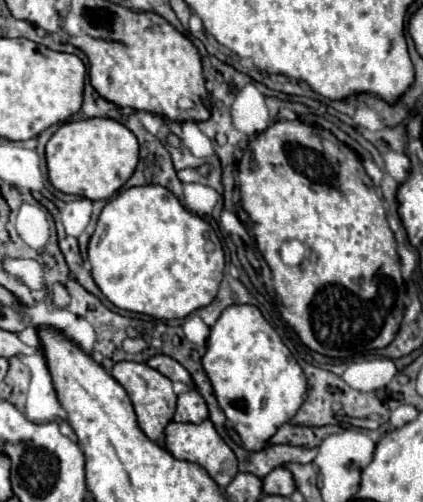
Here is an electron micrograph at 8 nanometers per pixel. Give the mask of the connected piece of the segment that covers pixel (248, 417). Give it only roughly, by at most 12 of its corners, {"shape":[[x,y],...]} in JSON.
{"shape":[[256,306],[212,326],[202,364],[248,452],[306,376]]}

